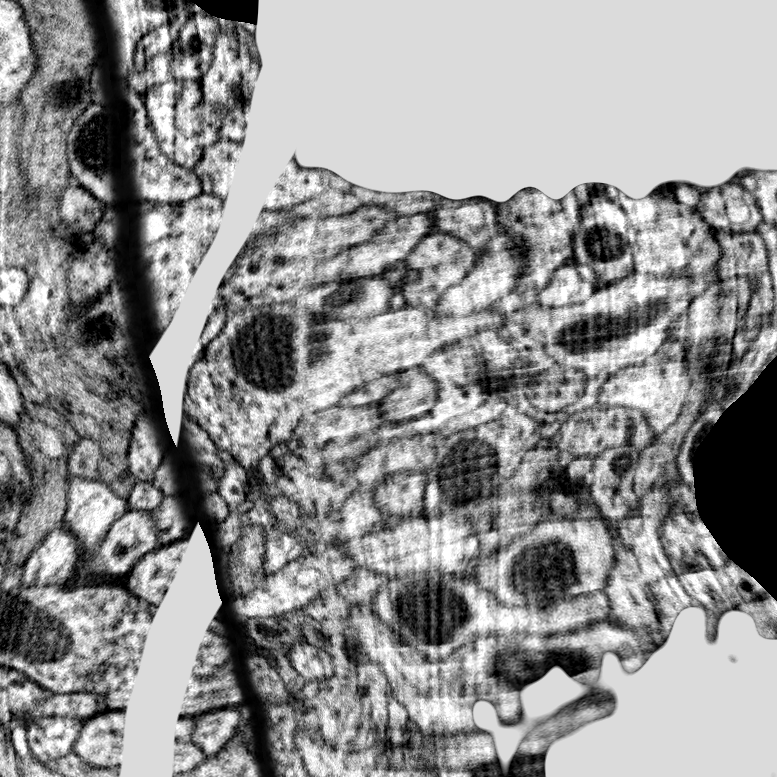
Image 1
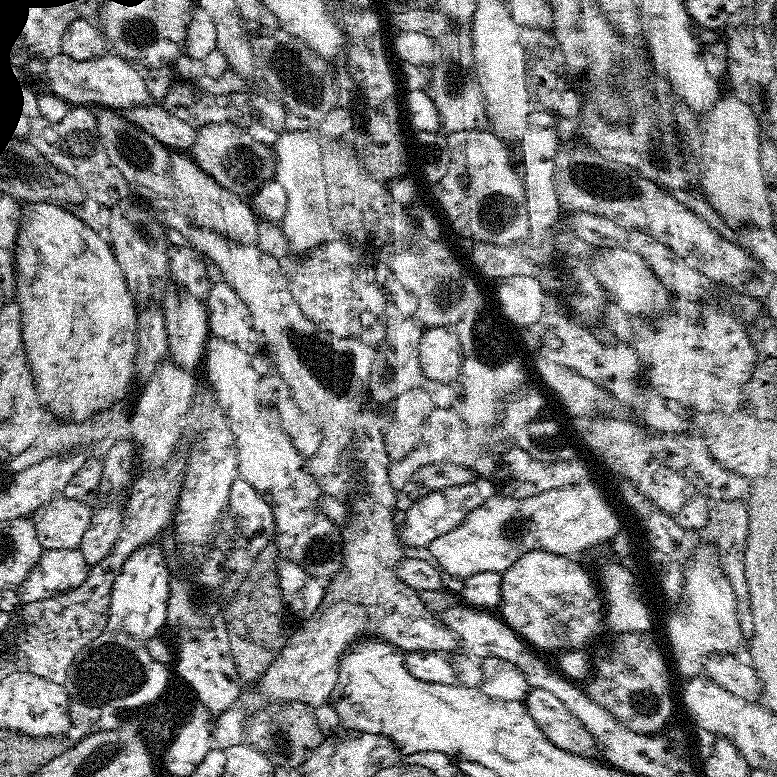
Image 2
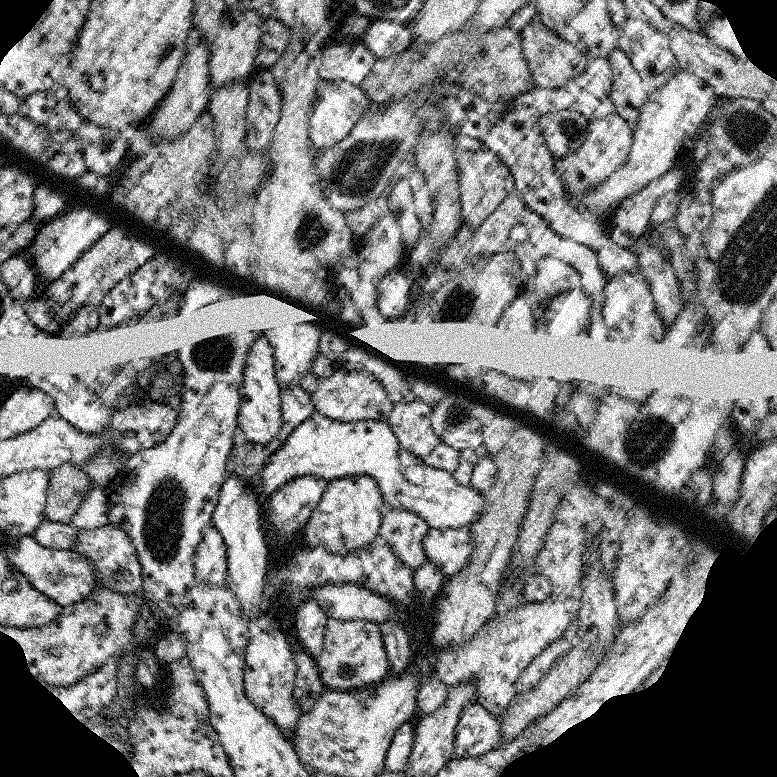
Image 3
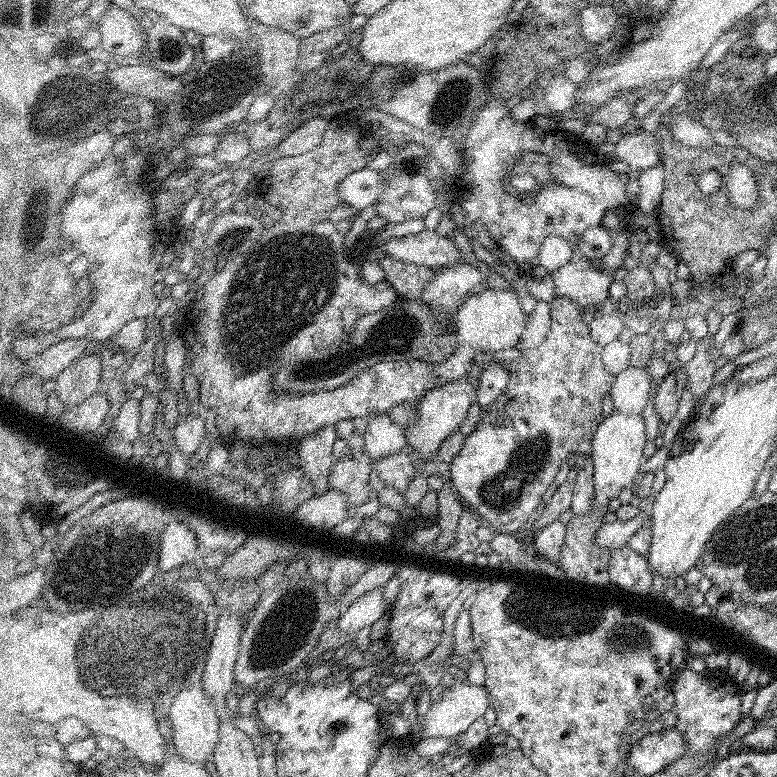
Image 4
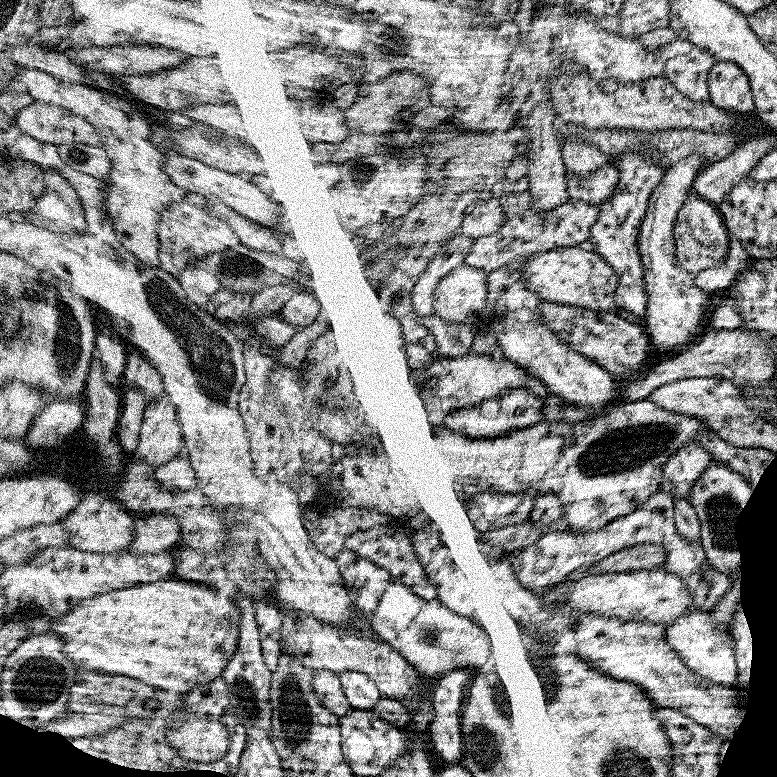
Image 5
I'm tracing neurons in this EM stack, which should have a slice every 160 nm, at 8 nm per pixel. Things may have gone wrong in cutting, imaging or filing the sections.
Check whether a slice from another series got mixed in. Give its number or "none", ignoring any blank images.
4

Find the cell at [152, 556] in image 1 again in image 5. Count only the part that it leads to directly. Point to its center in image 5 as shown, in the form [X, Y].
[569, 274]

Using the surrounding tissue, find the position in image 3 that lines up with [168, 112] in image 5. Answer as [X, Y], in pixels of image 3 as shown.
[604, 241]

